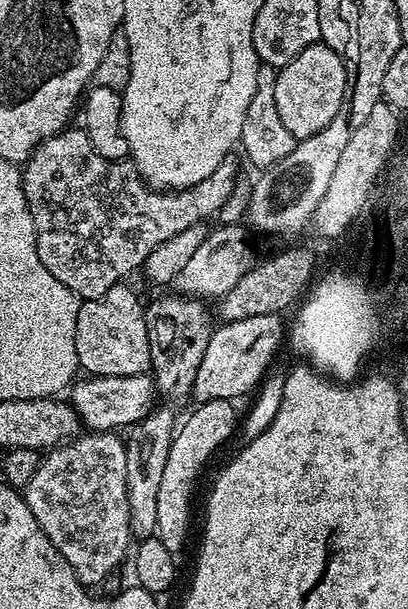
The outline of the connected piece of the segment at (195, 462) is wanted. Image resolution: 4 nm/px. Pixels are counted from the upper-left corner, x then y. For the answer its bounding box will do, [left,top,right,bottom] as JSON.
[155,399,239,553]

